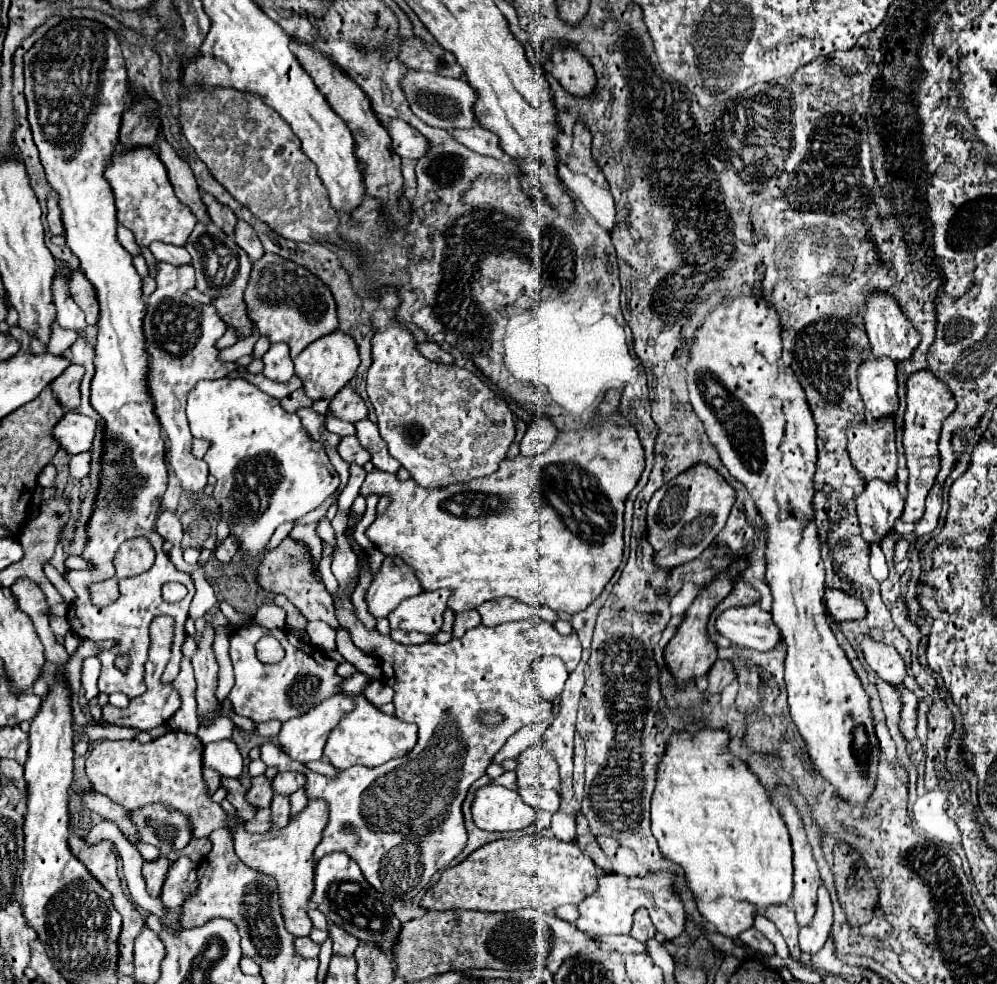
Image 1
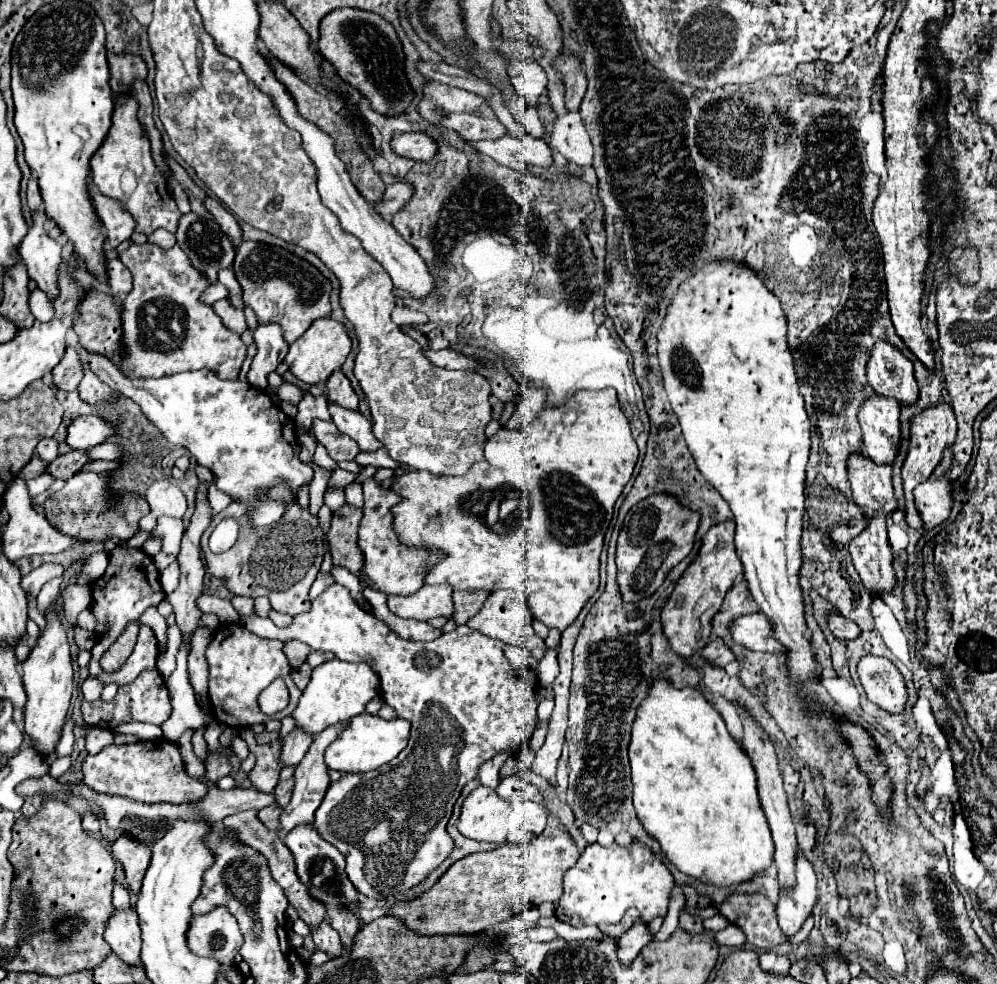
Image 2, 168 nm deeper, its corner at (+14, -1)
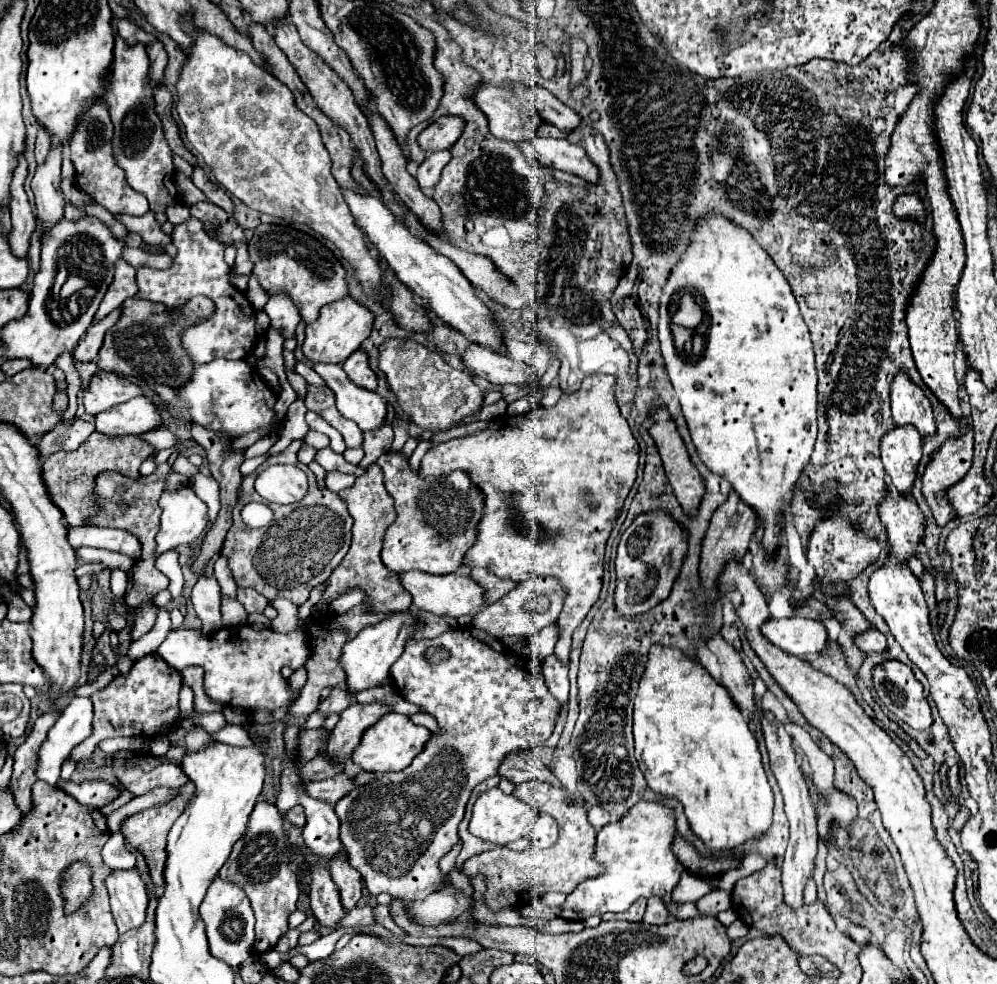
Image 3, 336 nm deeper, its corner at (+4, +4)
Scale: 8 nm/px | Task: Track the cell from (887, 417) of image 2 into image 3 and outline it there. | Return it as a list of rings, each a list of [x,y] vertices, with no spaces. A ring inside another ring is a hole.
[[[894,427],[894,431],[886,433],[880,443],[884,469],[894,485],[894,489],[902,495],[910,495],[918,463],[922,459],[922,439],[912,431],[912,427]]]

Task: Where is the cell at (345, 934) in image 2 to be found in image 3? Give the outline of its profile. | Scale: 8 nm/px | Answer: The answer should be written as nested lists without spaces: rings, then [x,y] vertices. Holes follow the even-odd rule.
[[[342,851],[342,853],[338,853],[336,857],[330,859],[330,873],[332,873],[334,883],[338,885],[344,909],[356,907],[358,899],[362,897],[362,893],[360,893],[360,889],[362,889],[362,877],[348,863],[346,851]]]

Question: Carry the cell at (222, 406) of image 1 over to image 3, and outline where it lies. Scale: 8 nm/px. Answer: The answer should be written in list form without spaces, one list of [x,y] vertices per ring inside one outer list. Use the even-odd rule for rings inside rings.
[[[214,359],[212,363],[200,365],[184,387],[172,389],[156,385],[156,393],[170,407],[170,413],[176,413],[190,423],[198,423],[212,431],[222,431],[230,437],[242,437],[254,429],[266,429],[268,425],[274,425],[274,403],[278,395],[262,381],[258,371],[244,361]]]

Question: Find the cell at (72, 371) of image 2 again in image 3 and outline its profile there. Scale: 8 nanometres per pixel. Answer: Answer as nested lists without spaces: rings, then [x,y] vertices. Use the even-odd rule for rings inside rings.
[[[114,309],[112,313],[108,313],[102,321],[98,321],[96,325],[92,325],[86,335],[80,339],[76,351],[74,351],[74,359],[96,359],[98,357],[98,351],[102,347],[102,341],[104,341],[104,335],[108,333],[108,329],[120,319],[120,309]]]

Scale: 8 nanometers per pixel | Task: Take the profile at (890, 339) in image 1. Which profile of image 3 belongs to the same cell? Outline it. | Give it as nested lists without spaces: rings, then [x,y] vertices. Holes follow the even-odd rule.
[[[896,375],[892,381],[892,419],[898,427],[912,425],[922,437],[936,435],[928,397],[906,375]]]

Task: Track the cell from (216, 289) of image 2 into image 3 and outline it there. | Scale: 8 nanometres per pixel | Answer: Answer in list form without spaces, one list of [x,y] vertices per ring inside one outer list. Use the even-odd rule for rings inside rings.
[[[242,241],[238,245],[238,257],[236,257],[236,263],[234,263],[234,271],[240,273],[240,275],[250,275],[252,269],[254,269],[254,263],[248,255],[248,245],[246,245],[246,241]]]

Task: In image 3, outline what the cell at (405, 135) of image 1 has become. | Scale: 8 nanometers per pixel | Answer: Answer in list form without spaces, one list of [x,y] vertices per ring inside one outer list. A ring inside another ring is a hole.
[[[444,115],[436,121],[432,121],[418,137],[420,147],[424,151],[440,151],[440,149],[450,149],[458,137],[464,131],[464,119],[456,115]]]

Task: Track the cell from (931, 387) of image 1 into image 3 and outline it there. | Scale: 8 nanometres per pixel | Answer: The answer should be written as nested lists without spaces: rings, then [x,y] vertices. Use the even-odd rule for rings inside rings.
[[[970,429],[960,439],[948,439],[948,443],[944,443],[934,453],[932,461],[928,463],[928,467],[926,467],[924,475],[922,475],[922,493],[924,493],[924,497],[926,497],[926,501],[928,501],[930,509],[932,509],[932,515],[934,515],[934,519],[936,519],[936,523],[940,527],[944,527],[948,521],[958,517],[956,509],[952,507],[950,499],[946,497],[946,491],[948,491],[948,487],[952,487],[958,481],[962,481],[962,477],[968,473],[968,469],[972,465],[972,447],[974,447],[974,437],[972,437]]]

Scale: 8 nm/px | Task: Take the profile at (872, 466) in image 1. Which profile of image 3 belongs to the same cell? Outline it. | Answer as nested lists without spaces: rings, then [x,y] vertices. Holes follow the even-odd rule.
[[[888,489],[880,503],[880,519],[888,529],[892,555],[900,563],[906,563],[912,555],[916,555],[916,545],[924,539],[924,513],[918,509],[914,499],[900,499],[896,491]]]

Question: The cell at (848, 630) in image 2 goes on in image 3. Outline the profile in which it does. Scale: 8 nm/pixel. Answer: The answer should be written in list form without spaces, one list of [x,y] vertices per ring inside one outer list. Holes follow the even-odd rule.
[[[868,629],[866,633],[858,635],[856,645],[860,647],[862,653],[884,653],[888,649],[886,637],[876,629]]]

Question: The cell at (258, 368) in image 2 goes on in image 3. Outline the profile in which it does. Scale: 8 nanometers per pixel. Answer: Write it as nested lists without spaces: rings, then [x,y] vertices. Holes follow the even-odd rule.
[[[286,293],[270,295],[264,311],[270,315],[272,327],[280,329],[284,333],[284,337],[294,337],[294,329],[302,317],[300,317],[296,303]]]

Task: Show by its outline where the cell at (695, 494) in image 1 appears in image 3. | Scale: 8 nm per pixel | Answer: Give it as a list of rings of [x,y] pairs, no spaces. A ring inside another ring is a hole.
[[[662,511],[644,513],[634,519],[634,523],[624,531],[618,553],[614,561],[616,569],[616,593],[614,593],[614,607],[620,617],[636,617],[670,595],[672,583],[680,571],[680,563],[686,555],[686,539],[684,531],[668,519]]]

